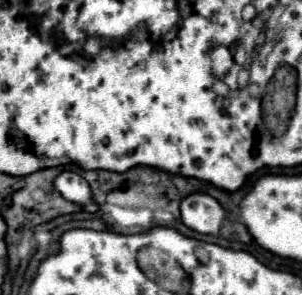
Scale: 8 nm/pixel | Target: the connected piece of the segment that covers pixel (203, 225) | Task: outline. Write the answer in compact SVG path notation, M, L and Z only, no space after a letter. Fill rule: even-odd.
M198 192L184 198L180 204L183 224L201 234L217 234L225 218L221 204L208 194Z

